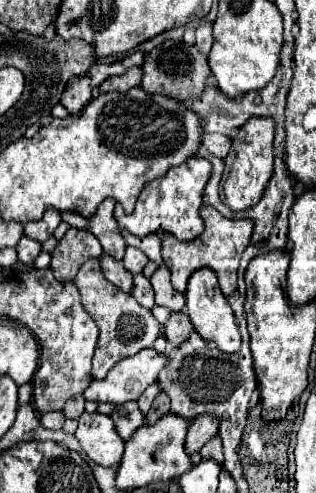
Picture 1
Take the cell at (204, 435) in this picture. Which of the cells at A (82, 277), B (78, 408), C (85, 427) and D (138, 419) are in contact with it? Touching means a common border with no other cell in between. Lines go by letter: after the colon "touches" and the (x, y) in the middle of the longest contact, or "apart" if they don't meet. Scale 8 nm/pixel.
A: apart
B: apart
C: apart
D: apart

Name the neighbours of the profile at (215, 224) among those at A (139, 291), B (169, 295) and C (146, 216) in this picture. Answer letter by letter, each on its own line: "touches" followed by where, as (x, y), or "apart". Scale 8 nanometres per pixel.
A: apart
B: touches (170, 279)
C: touches (193, 238)

